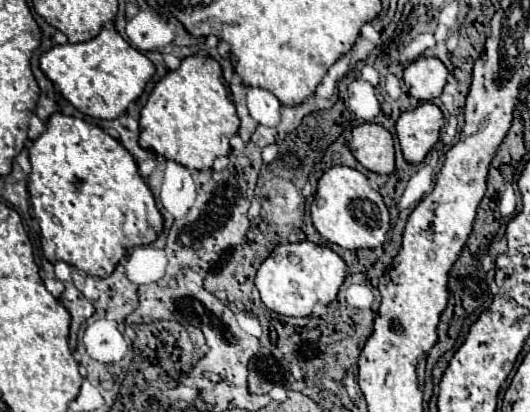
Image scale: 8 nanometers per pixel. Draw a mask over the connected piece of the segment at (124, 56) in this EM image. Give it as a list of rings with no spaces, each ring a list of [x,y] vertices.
[[[103,27],[101,33],[89,41],[55,45],[47,53],[43,53],[41,71],[83,115],[95,119],[117,119],[127,111],[129,103],[133,103],[143,93],[147,81],[155,73],[155,67],[113,27]]]

